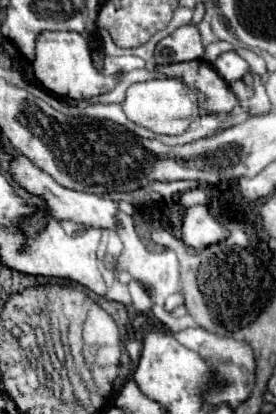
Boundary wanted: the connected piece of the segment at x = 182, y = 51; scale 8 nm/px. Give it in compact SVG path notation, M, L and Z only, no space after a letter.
M194 16L192 24L182 26L176 32L172 32L170 36L166 36L164 40L160 40L156 46L156 52L154 52L156 64L166 66L166 64L174 64L174 62L190 62L190 60L202 58L204 46L200 40L198 22L200 22L200 16Z

